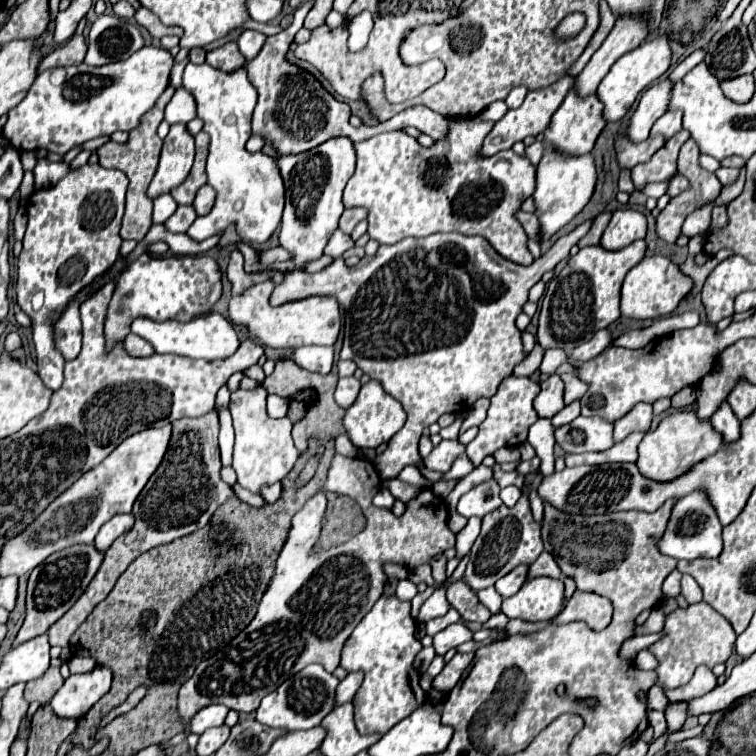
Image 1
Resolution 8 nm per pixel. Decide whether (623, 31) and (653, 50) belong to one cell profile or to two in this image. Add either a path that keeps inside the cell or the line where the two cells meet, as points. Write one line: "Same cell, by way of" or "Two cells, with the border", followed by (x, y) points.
Two cells, with the border (596, 94), (599, 83), (609, 73), (617, 59), (639, 47), (645, 40)

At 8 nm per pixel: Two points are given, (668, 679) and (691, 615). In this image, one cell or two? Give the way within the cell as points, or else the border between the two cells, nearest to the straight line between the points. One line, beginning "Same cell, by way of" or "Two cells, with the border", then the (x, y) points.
Same cell, by way of (673, 676)

